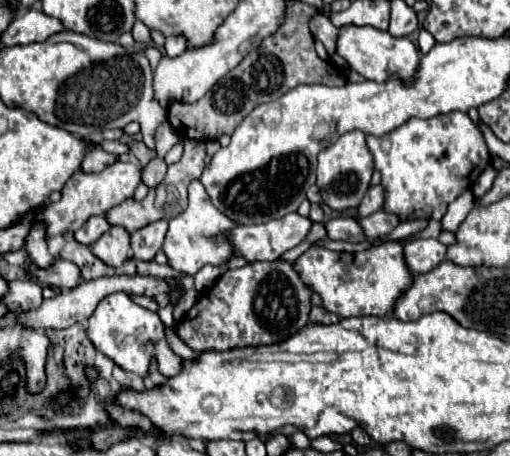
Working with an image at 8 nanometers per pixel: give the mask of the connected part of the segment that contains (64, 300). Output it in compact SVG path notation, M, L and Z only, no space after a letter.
M134 274L134 276L104 276L104 278L96 278L96 280L90 280L90 282L82 282L80 286L68 290L68 292L62 292L58 296L54 296L52 300L44 300L42 306L38 310L32 310L32 312L26 312L26 314L20 314L20 322L24 326L30 326L34 330L38 328L68 328L76 322L86 322L96 306L102 302L104 296L110 296L114 292L126 292L126 294L136 294L136 296L160 296L160 294L168 294L172 292L176 286L164 278L154 278L154 276L144 276L144 274Z

